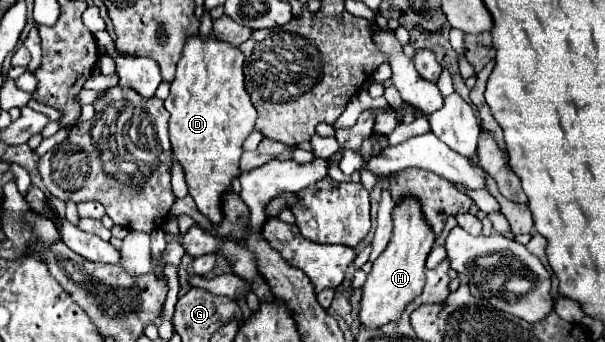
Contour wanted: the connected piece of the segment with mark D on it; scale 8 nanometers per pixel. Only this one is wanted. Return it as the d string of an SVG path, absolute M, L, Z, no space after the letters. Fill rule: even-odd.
M210 35L208 41L202 37L190 37L184 45L182 59L178 61L176 77L170 87L170 95L164 101L166 111L170 113L168 121L168 133L170 133L170 145L172 155L180 163L184 171L184 179L188 185L188 193L198 205L198 211L208 217L214 225L222 223L224 211L222 211L222 197L226 191L232 189L232 181L240 177L240 155L242 145L246 137L252 133L256 125L256 109L244 89L244 73L242 73L242 53L238 47L228 47L228 43L222 43Z

